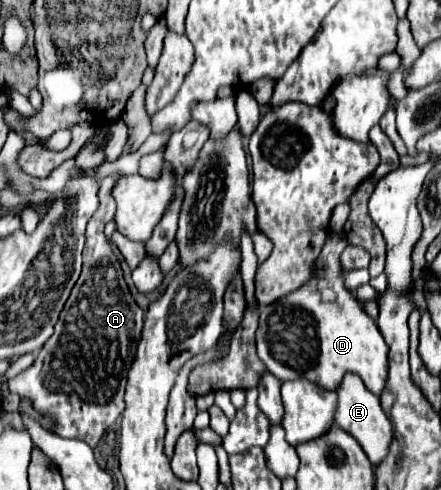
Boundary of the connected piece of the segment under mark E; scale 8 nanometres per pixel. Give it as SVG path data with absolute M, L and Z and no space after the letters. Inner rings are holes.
M350 372L342 378L340 386L336 388L336 394L338 394L338 406L334 412L334 422L358 440L358 444L362 446L362 450L366 452L372 464L378 464L388 454L388 444L392 440L392 422L382 412L378 396L370 394L364 382L356 374L350 374Z

